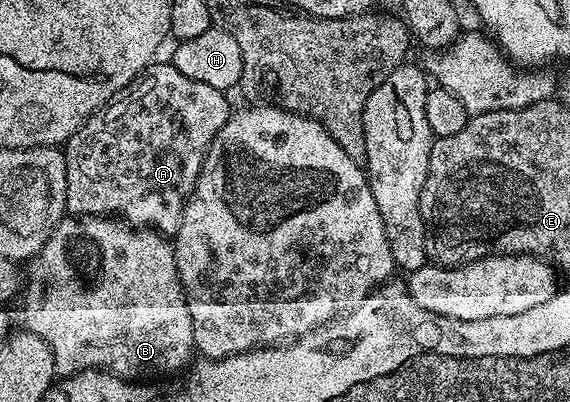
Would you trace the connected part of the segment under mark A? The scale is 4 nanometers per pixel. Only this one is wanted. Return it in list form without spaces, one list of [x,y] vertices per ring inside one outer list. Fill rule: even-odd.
[[[152,63],[131,82],[129,88],[122,95],[107,102],[98,113],[84,123],[77,132],[67,140],[63,149],[65,159],[65,183],[67,184],[67,213],[71,215],[114,215],[132,227],[146,227],[164,235],[174,234],[179,227],[179,220],[183,214],[183,207],[188,197],[195,190],[203,160],[210,147],[212,139],[221,127],[231,118],[233,105],[227,102],[228,94],[217,87],[209,87],[209,83],[201,83],[197,79],[189,79],[189,75],[181,75],[177,67],[170,63]]]

